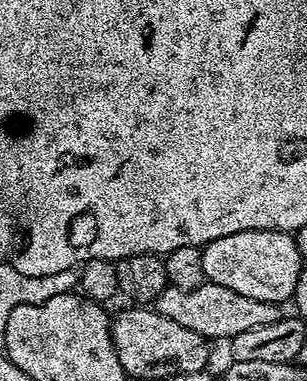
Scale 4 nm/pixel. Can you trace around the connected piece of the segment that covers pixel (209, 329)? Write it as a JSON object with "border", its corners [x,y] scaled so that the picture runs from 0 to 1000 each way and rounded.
{"border":[[[668,740],[645,761],[596,766],[557,751],[534,759],[515,790],[515,816],[541,835],[580,845],[580,856],[606,856],[606,866],[632,866],[681,895],[752,895],[759,882],[788,877],[788,866],[827,866],[827,856],[879,856],[879,845],[906,845],[919,827],[909,798],[840,793],[840,782],[788,782],[765,761],[736,761],[736,751],[710,751]]]}

